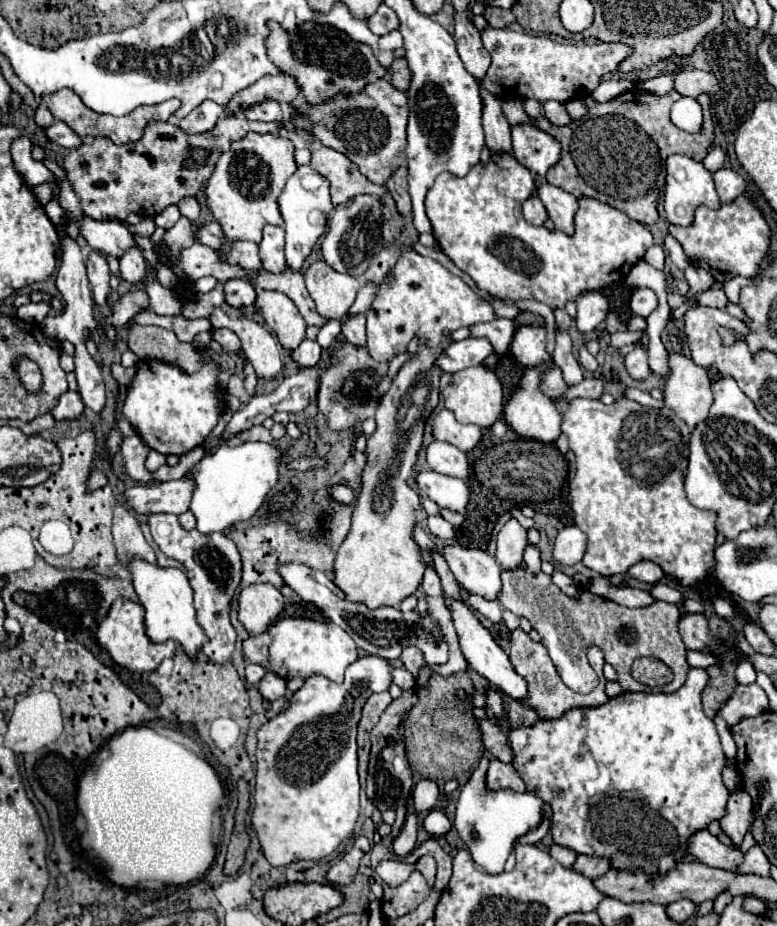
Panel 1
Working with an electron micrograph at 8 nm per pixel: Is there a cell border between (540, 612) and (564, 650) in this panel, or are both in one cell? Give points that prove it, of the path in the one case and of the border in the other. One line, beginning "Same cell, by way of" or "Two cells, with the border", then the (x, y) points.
Same cell, by way of (558, 646)

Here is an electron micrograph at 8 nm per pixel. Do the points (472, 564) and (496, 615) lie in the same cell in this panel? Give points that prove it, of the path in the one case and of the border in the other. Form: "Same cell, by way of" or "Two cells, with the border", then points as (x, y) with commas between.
Two cells, with the border (461, 587), (464, 587), (464, 589), (466, 589), (466, 591), (468, 591), (470, 595), (479, 595), (480, 597), (484, 597), (486, 601), (499, 600)

